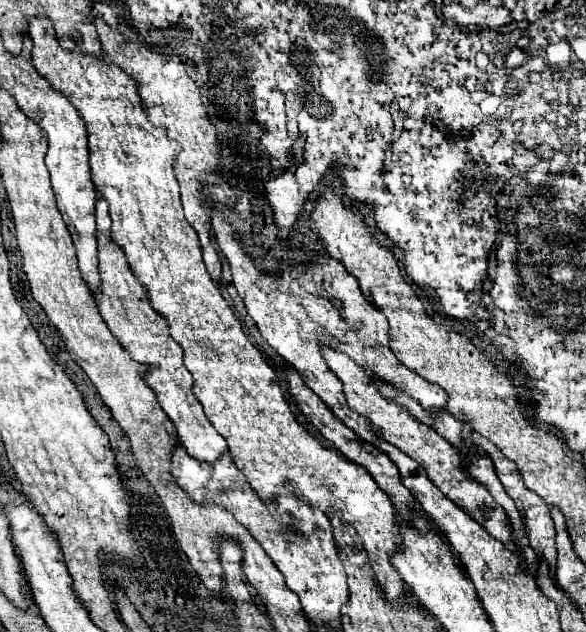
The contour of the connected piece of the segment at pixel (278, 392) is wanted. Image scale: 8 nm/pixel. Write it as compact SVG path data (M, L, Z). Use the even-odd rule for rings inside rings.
M39 17L39 19L31 19L31 25L29 25L29 37L33 39L33 65L35 65L35 69L39 71L41 77L45 77L45 79L49 81L51 87L55 87L59 93L63 93L63 95L73 103L73 107L79 111L81 119L85 121L87 135L89 135L89 165L91 165L91 181L95 183L97 193L99 193L99 195L107 201L107 205L109 205L109 215L111 215L111 221L113 221L113 225L111 225L111 239L123 249L123 253L125 253L125 257L127 257L127 263L129 263L133 275L135 275L137 281L143 283L145 289L147 289L147 295L149 295L149 303L151 303L151 307L153 307L161 317L167 319L171 337L183 347L183 353L185 353L185 355L183 355L183 365L185 365L187 371L193 375L193 395L195 395L195 397L199 399L199 403L203 405L203 411L205 411L207 419L211 421L211 425L213 425L213 427L217 429L217 433L221 433L223 439L227 441L227 445L229 445L229 453L231 453L231 457L233 457L237 469L243 471L243 475L247 477L247 481L251 483L251 487L259 493L259 497L261 497L265 503L271 501L273 495L283 493L287 483L293 483L293 485L295 485L295 493L303 495L303 497L307 499L307 503L311 503L313 507L321 509L323 513L329 513L329 511L341 511L341 513L343 513L343 521L345 521L345 523L351 523L351 525L359 531L359 535L361 535L361 539L363 539L363 545L365 545L365 551L367 551L367 557L371 559L371 567L373 567L373 571L375 571L375 575L377 575L377 581L379 581L381 587L385 589L387 599L407 597L409 591L403 587L403 583L401 583L401 579L399 579L399 573L391 567L391 561L389 561L389 555L391 555L391 551L395 549L395 515L397 515L397 513L395 513L395 507L393 507L393 503L391 503L391 499L379 489L379 485L373 481L373 477L367 473L367 469L363 469L361 465L357 465L357 463L345 459L345 457L343 457L339 451L335 451L335 449L325 449L315 437L311 437L311 435L305 431L305 427L299 425L299 421L295 419L295 415L293 415L291 409L289 409L289 403L287 403L287 399L285 399L285 395L283 395L283 389L281 389L279 381L277 381L275 371L269 367L269 363L267 363L265 357L259 353L259 349L253 347L253 345L249 343L249 339L245 337L245 333L243 333L239 321L235 319L231 307L229 307L227 301L221 297L221 291L219 291L217 283L209 277L209 273L207 273L207 269L205 269L205 263L203 263L199 237L197 237L195 229L185 221L183 207L181 207L181 199L179 199L179 183L177 183L175 173L173 173L173 163L175 163L177 155L181 153L179 143L167 139L167 135L165 135L165 131L161 131L161 127L153 127L153 125L149 123L147 113L145 113L143 105L139 103L139 93L137 93L135 81L133 81L129 75L125 75L119 67L115 67L113 63L99 61L99 59L95 59L93 55L79 55L79 53L63 51L63 47L59 47L59 43L57 43L57 39L55 39L55 31L53 31L51 21L47 21L47 19L43 19L43 17Z

